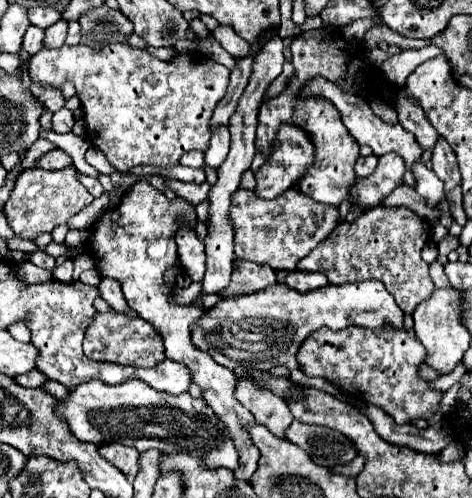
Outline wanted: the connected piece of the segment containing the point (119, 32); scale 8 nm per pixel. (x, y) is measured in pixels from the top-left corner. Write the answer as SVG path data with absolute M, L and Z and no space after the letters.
M102 5L94 11L84 13L78 19L82 27L82 45L104 47L108 43L126 43L126 37L132 33L132 23L120 11Z

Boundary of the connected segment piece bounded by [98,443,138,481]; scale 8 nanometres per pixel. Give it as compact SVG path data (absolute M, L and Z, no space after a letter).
M104 443L104 447L98 447L98 451L114 467L124 471L128 481L134 481L138 473L138 451L134 447L124 447L120 443Z

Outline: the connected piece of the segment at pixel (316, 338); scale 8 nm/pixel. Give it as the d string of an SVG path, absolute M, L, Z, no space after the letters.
M322 327L304 339L296 359L304 375L324 377L356 399L384 409L398 425L430 419L442 399L442 393L428 389L428 383L418 377L418 365L424 363L424 347L420 347L414 331L394 327L384 327L380 331L364 327L332 331Z

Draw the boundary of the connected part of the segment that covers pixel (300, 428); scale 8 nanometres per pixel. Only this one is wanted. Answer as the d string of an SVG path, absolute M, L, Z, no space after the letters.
M292 421L286 431L286 437L294 445L302 447L318 465L348 465L358 455L356 445L346 435L340 435L338 431L332 431L328 427Z

